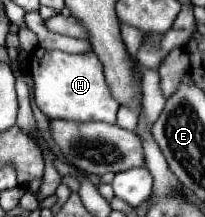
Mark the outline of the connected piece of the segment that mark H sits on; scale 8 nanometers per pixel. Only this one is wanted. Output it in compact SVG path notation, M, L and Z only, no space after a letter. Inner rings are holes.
M35 49L29 55L29 69L35 81L35 103L49 119L67 119L75 123L115 123L119 101L111 95L103 75L103 65L93 51L65 53Z

